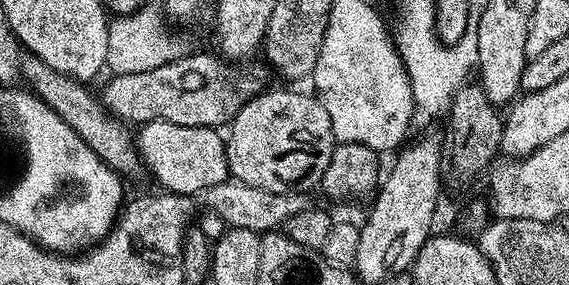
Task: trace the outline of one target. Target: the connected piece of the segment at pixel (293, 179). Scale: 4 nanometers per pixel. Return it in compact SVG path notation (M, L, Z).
M272 90L264 91L262 94L255 97L254 100L248 100L235 119L229 125L229 131L226 133L225 143L227 146L227 171L234 179L240 180L243 184L249 186L257 186L261 190L269 190L270 192L289 192L292 194L307 194L310 193L310 188L314 189L321 182L321 178L325 174L325 170L329 167L329 158L333 158L333 150L337 143L333 134L333 122L329 122L329 114L325 110L325 106L319 101L318 95L310 94L306 96L303 92L271 92Z

